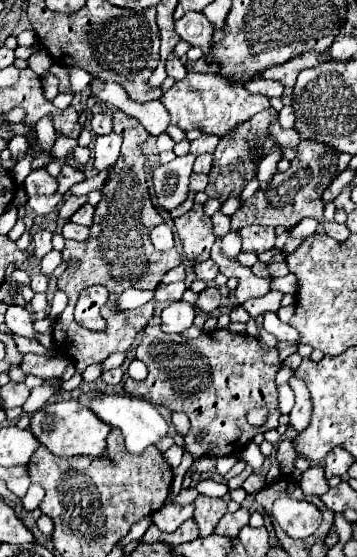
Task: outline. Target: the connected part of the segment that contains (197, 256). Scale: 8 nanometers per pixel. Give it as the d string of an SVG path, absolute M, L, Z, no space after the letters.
M193 204L187 214L175 218L173 222L189 262L203 262L211 258L215 234L211 234L211 218L203 212L203 204Z

